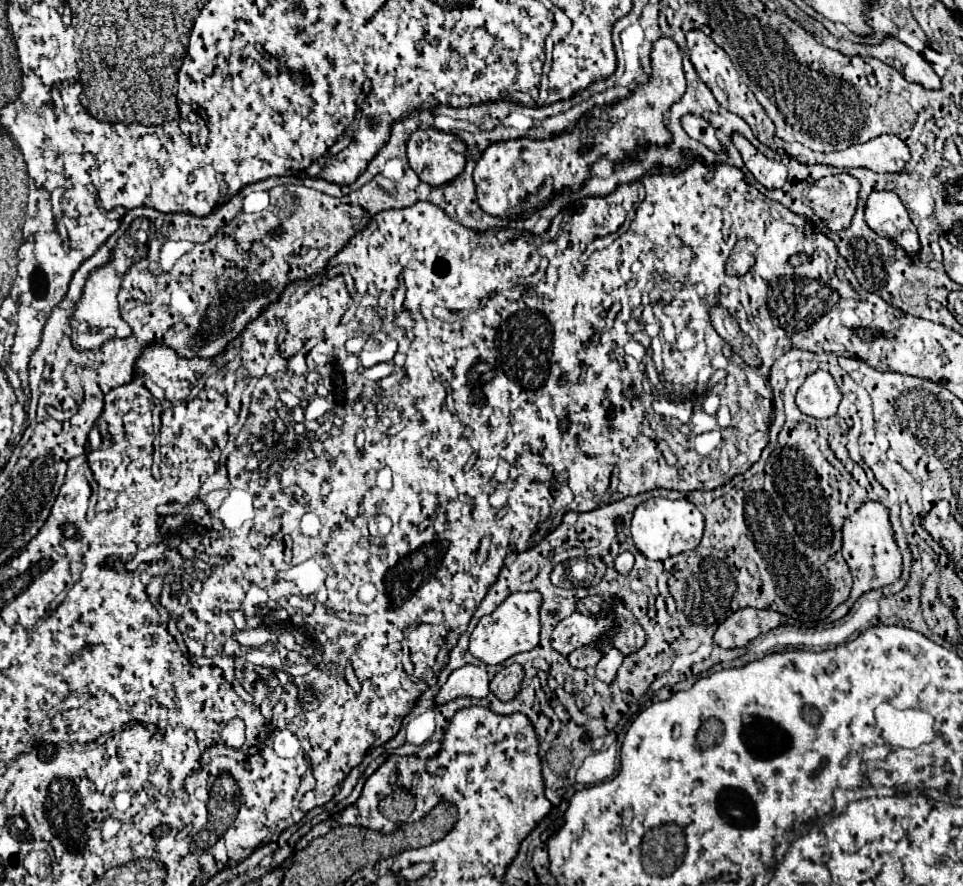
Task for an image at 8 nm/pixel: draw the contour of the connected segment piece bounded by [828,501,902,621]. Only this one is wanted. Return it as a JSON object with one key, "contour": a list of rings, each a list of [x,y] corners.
{"contour":[[[866,501],[854,515],[850,515],[846,519],[842,533],[844,533],[842,555],[852,571],[854,587],[852,587],[850,597],[842,605],[838,605],[838,609],[834,609],[834,613],[828,617],[828,621],[842,619],[862,593],[886,587],[886,585],[898,581],[902,575],[902,555],[900,555],[900,549],[894,539],[894,531],[890,525],[890,511],[886,505],[882,505],[878,501]]]}

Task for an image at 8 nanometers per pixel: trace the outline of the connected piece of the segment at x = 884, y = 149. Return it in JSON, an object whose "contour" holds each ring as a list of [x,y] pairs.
{"contour":[[[880,135],[868,143],[852,145],[836,153],[814,153],[808,149],[808,161],[836,167],[866,167],[878,173],[900,171],[908,159],[908,147],[896,135]]]}

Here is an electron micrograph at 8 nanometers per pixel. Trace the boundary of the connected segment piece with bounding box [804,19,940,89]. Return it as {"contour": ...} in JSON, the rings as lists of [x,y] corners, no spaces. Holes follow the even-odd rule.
{"contour":[[[804,19],[804,23],[806,23],[806,31],[812,33],[818,43],[822,43],[822,45],[826,45],[826,47],[830,47],[830,49],[836,49],[836,51],[840,51],[840,53],[844,53],[844,55],[876,57],[876,59],[880,59],[882,63],[886,63],[886,65],[894,67],[896,71],[900,71],[906,81],[916,81],[916,83],[920,83],[920,85],[926,87],[926,89],[940,89],[940,77],[938,77],[938,75],[934,73],[934,69],[928,65],[928,61],[924,59],[924,55],[922,55],[922,53],[916,53],[914,49],[910,49],[908,45],[904,45],[900,39],[896,39],[896,37],[892,37],[892,35],[886,37],[886,39],[884,39],[882,43],[878,43],[878,45],[864,45],[864,43],[842,41],[842,39],[834,37],[830,31],[826,31],[820,23],[816,23],[816,21],[812,21],[812,19]],[[822,29],[824,29],[826,35],[822,35]]]}

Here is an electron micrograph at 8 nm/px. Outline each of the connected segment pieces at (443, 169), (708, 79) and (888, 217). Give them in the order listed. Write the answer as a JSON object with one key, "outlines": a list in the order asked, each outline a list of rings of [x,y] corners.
{"outlines":[[[[440,129],[414,131],[408,141],[408,163],[416,171],[416,175],[430,185],[452,181],[462,171],[464,161],[466,161],[466,143],[454,133],[446,133]]],[[[700,29],[688,31],[688,33],[686,33],[686,41],[688,41],[688,49],[690,49],[690,55],[688,55],[688,57],[690,57],[690,61],[692,61],[692,65],[694,65],[696,73],[698,73],[698,77],[712,89],[714,97],[718,99],[718,103],[722,103],[724,107],[728,107],[729,111],[732,111],[732,113],[738,115],[738,117],[742,117],[742,119],[750,125],[752,133],[754,133],[764,145],[768,145],[768,147],[774,149],[774,151],[782,151],[782,139],[776,137],[776,133],[774,133],[774,123],[770,121],[770,117],[766,115],[766,111],[762,109],[762,105],[756,101],[756,97],[754,97],[754,93],[748,89],[748,85],[740,81],[740,75],[738,75],[736,67],[732,65],[730,57],[728,57],[704,31],[700,31]]],[[[874,191],[866,199],[864,219],[867,225],[881,237],[898,241],[902,249],[914,255],[920,247],[919,237],[910,221],[906,208],[892,191]]]]}

